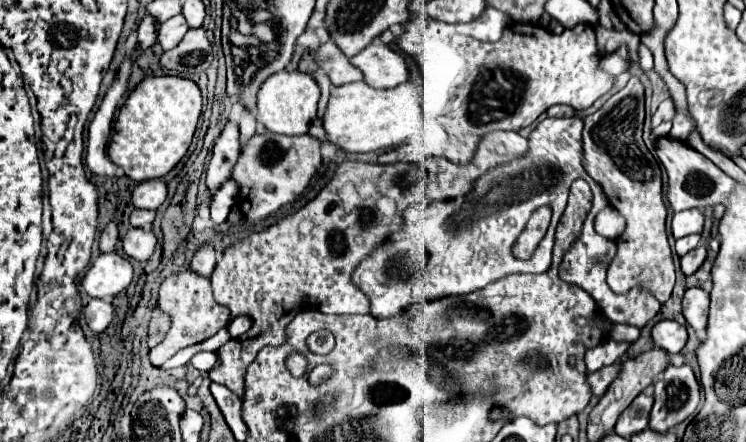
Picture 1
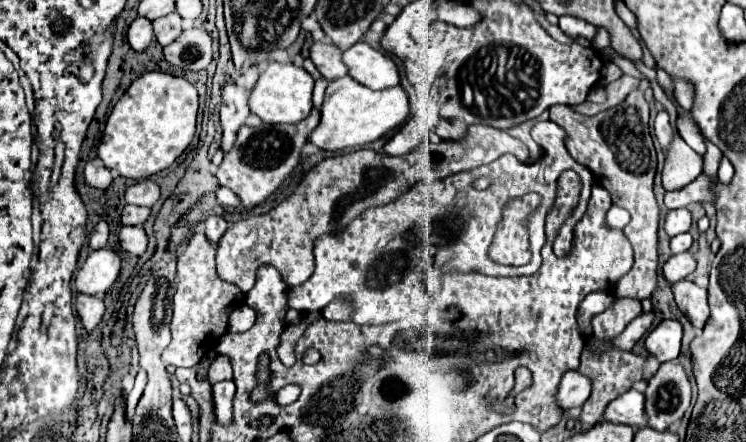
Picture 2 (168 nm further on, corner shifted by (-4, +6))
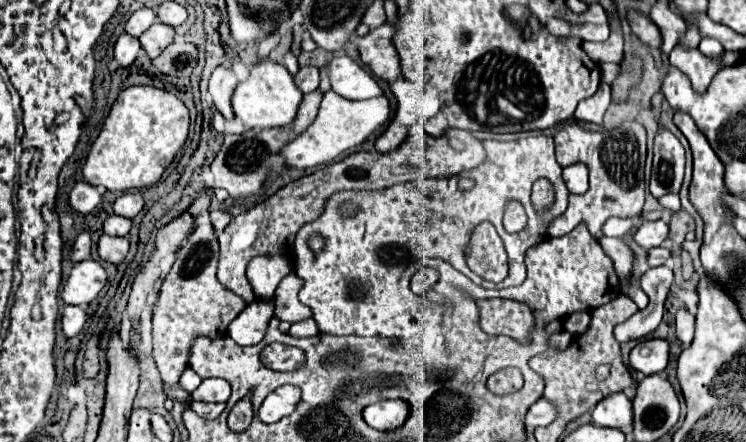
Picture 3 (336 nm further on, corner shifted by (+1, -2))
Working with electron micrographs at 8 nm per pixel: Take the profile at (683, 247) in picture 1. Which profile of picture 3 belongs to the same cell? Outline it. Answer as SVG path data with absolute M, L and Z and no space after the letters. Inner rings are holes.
M665 246L649 250L649 266L661 266L671 258L671 250Z

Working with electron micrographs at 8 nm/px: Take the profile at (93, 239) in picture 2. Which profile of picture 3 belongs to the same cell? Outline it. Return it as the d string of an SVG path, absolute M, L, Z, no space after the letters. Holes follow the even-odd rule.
M81 232L81 234L77 236L77 240L75 240L75 246L73 246L73 256L71 256L73 262L79 262L79 260L89 258L91 246L93 246L91 234L89 234L89 232Z

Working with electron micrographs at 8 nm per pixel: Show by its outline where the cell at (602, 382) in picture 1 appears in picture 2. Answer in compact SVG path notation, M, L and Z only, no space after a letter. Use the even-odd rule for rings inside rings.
M566 372L558 384L556 392L556 404L562 410L580 408L590 396L590 380L582 376L580 372Z

